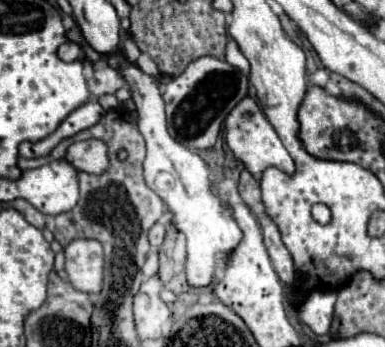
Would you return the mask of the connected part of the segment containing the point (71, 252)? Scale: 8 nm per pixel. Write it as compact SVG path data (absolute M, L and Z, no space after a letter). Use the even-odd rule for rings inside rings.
M75 239L65 247L65 271L69 271L69 281L75 289L85 293L99 293L103 287L103 247L93 239Z

